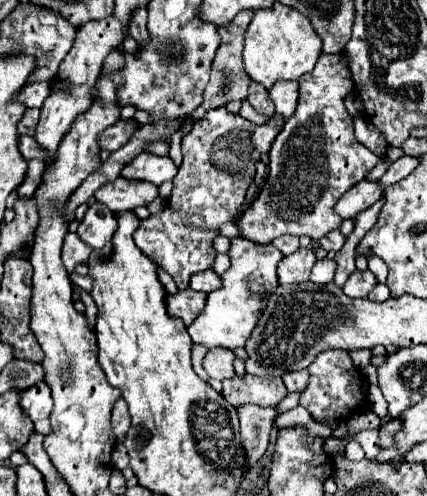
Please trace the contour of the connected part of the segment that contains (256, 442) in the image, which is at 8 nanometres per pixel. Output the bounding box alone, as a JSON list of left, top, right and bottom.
[237,403,277,467]

